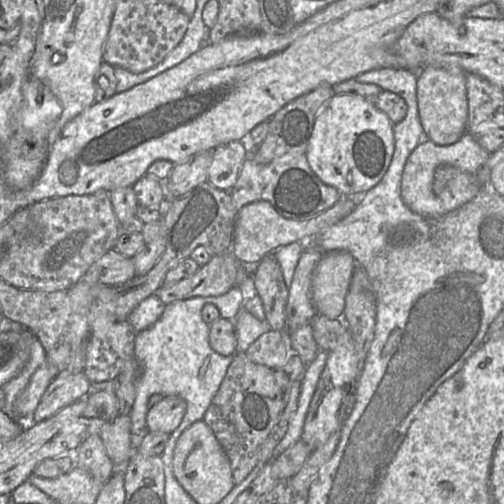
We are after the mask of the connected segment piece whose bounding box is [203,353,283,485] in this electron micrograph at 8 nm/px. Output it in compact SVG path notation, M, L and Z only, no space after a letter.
M235 353L203 419L229 458L235 485L257 465L261 446L279 422L282 406L283 390L276 382L275 370L251 361L245 353Z

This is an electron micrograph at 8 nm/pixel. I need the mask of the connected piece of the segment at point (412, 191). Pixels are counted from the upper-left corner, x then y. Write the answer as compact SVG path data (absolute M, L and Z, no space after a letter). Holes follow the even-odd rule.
M466 132L457 142L450 145L438 145L428 138L413 150L407 159L401 179L401 197L403 202L415 213L427 218L438 218L452 212L465 203L472 200L484 186L479 181L478 171L488 160L490 153L486 151L478 142L476 136ZM440 165L451 165L458 169L456 176L452 178L440 194L433 191L434 172Z

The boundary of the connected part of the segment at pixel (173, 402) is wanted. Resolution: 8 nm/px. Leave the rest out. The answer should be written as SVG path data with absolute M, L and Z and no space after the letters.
M166 396L152 406L146 416L149 433L171 434L181 424L186 413L186 401L180 396Z

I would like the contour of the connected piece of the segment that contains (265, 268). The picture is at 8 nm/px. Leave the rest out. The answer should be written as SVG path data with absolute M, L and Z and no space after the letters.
M270 253L255 266L255 291L262 300L266 322L270 329L286 332L286 304L288 287L286 286L280 265Z

